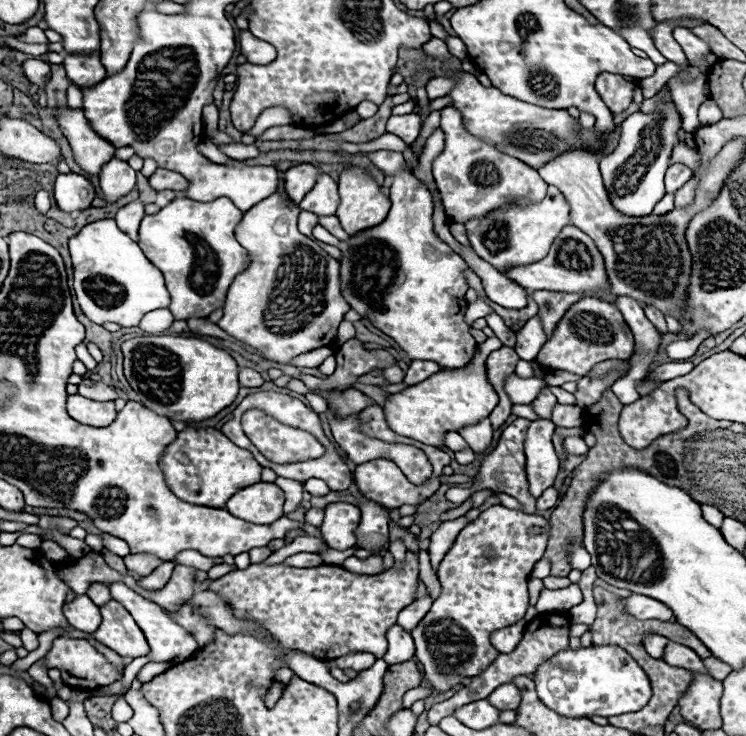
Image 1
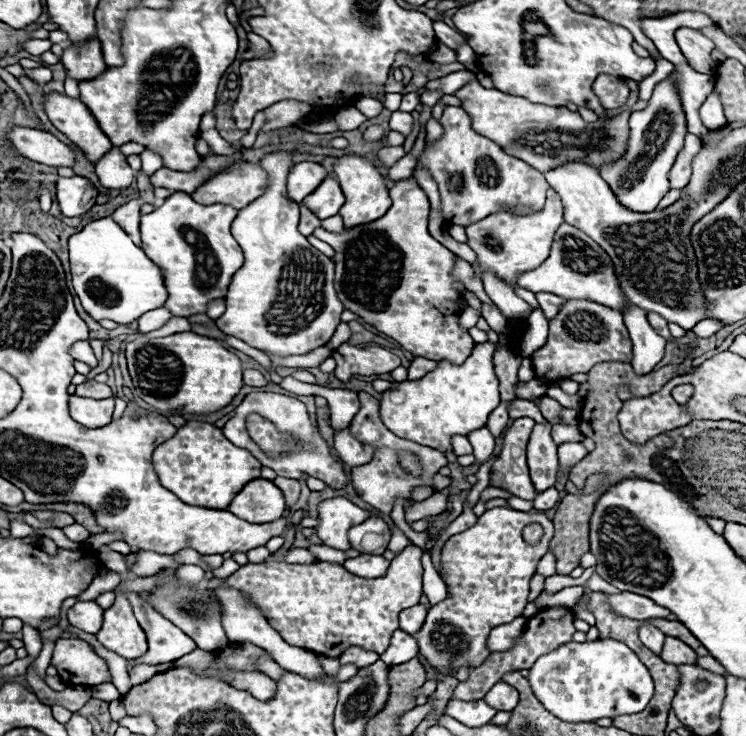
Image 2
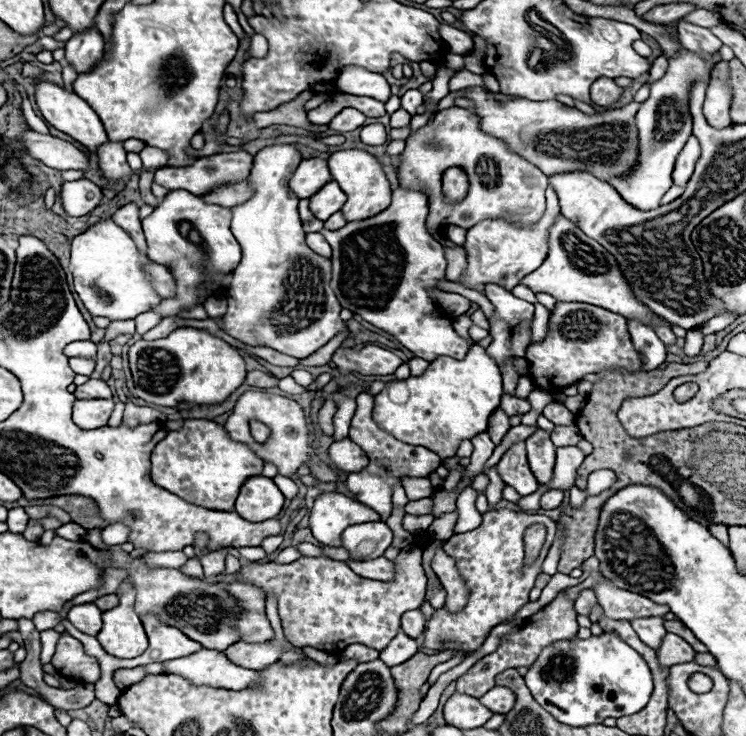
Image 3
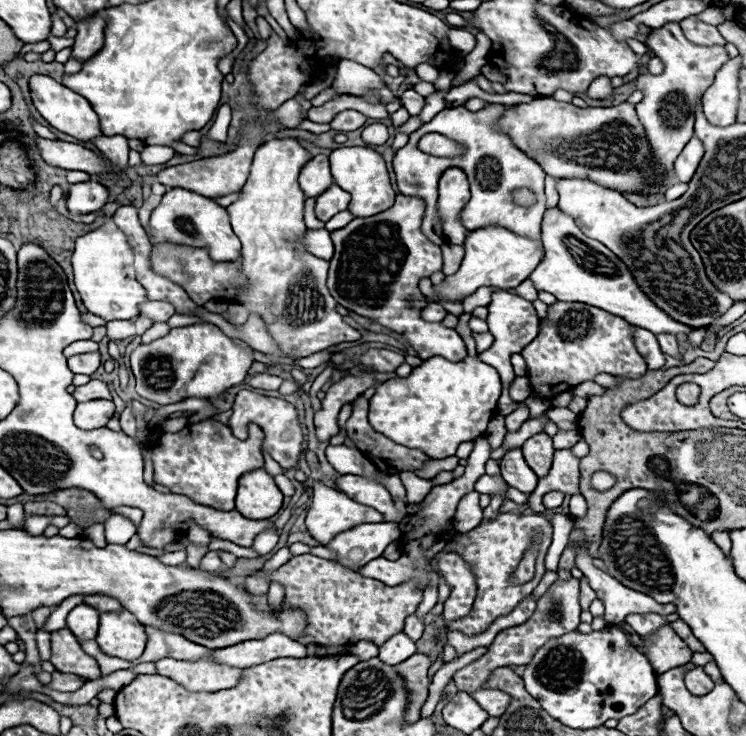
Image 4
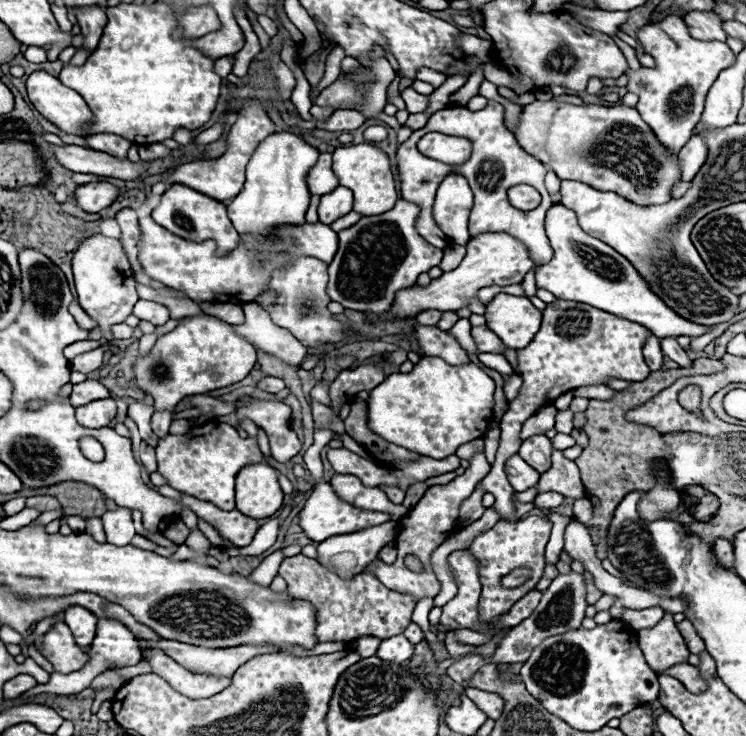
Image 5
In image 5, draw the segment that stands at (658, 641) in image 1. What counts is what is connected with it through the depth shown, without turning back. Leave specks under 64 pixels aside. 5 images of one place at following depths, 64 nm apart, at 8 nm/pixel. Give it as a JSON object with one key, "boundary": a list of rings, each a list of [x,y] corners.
{"boundary":[[[648,608],[648,610],[624,610],[622,620],[628,622],[634,630],[646,630],[650,626],[656,626],[664,618],[662,608]]]}

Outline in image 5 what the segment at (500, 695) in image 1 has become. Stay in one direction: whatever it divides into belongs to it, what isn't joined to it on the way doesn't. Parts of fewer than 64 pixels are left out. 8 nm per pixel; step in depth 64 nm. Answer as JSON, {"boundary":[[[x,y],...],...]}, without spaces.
{"boundary":[[[466,688],[466,696],[472,698],[476,702],[476,706],[480,706],[480,710],[484,710],[484,714],[488,714],[488,718],[500,718],[502,710],[504,710],[504,698],[496,692],[486,692],[486,690],[478,690],[478,688]]]}

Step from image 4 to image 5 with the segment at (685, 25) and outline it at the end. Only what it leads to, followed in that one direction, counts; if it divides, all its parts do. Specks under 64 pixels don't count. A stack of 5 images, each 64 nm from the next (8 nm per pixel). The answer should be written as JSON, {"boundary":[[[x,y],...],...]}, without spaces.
{"boundary":[[[712,11],[690,12],[684,16],[688,32],[696,40],[718,40],[726,42],[727,35],[722,28],[723,21]]]}

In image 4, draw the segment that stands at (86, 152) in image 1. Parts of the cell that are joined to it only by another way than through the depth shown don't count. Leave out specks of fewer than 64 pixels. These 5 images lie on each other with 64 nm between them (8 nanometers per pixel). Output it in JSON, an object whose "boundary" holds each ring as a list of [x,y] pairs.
{"boundary":[[[34,74],[30,78],[30,90],[32,90],[32,102],[38,108],[38,112],[60,132],[66,132],[82,142],[92,142],[94,138],[102,136],[100,130],[100,122],[96,112],[92,110],[92,106],[88,104],[86,98],[82,98],[80,94],[72,92],[70,88],[62,86],[60,82],[44,76],[44,74]]]}

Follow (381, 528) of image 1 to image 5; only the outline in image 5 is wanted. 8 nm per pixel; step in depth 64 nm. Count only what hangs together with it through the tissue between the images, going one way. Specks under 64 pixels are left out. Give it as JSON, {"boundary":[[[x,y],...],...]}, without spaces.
{"boundary":[[[384,522],[358,532],[332,536],[318,544],[318,562],[334,568],[342,578],[352,578],[364,572],[364,566],[376,560],[378,552],[388,542],[394,542],[396,536],[398,522]]]}

